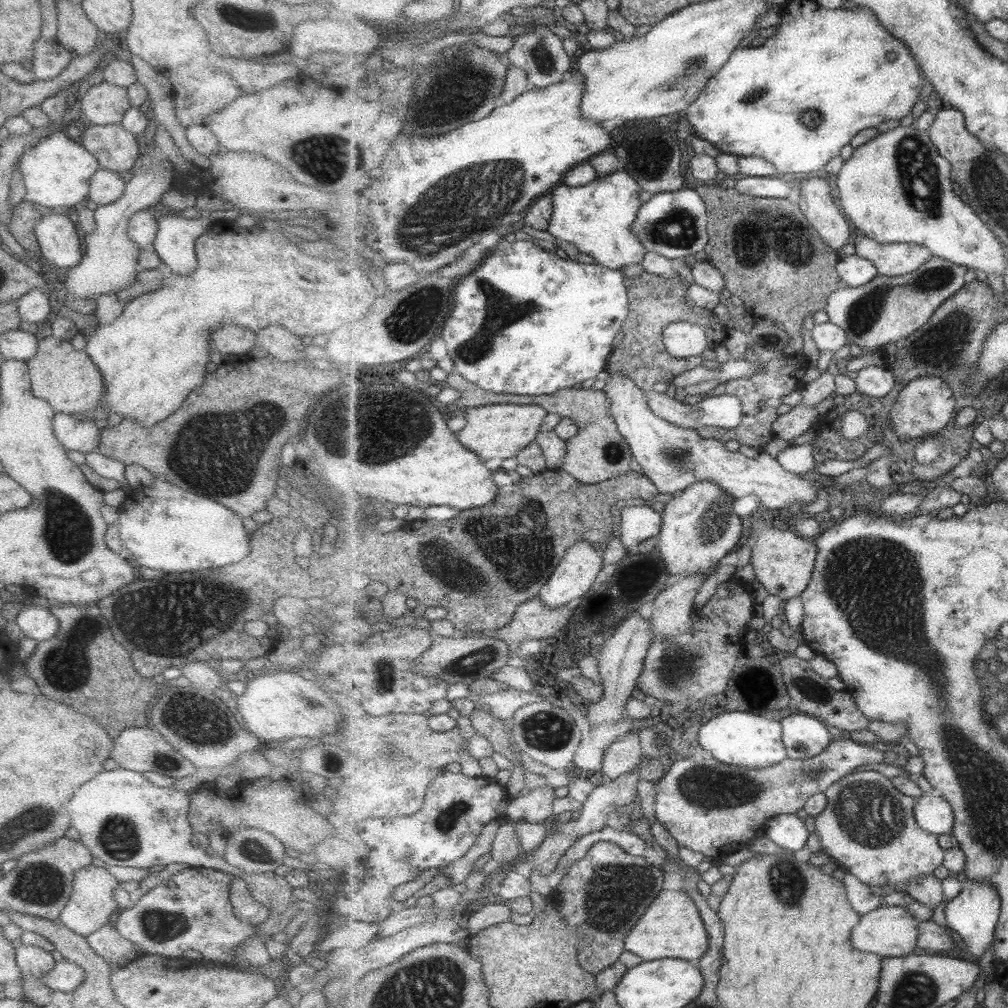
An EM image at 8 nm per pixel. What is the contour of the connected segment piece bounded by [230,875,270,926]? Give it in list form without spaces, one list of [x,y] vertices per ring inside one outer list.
[[[234,875],[230,884],[230,898],[236,918],[250,925],[260,926],[270,916],[270,909],[254,900],[246,880]]]

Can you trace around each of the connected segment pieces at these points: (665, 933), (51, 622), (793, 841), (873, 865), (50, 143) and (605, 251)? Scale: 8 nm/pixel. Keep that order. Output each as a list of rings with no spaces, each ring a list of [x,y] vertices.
[[[685,889],[663,890],[648,914],[628,934],[627,950],[646,961],[662,958],[684,958],[698,962],[711,949],[707,923],[695,901]]]
[[[31,603],[23,606],[15,622],[26,637],[38,641],[54,637],[60,627],[58,618],[51,614],[48,608]]]
[[[783,814],[767,821],[762,834],[784,849],[798,852],[806,848],[811,832],[797,814]]]
[[[858,771],[842,778],[827,790],[828,808],[816,817],[816,832],[819,834],[823,850],[842,862],[852,874],[868,886],[894,888],[894,892],[906,891],[910,878],[920,878],[924,874],[935,874],[944,866],[947,850],[941,846],[939,835],[932,834],[919,825],[916,818],[917,798],[904,794],[891,778],[878,771]]]
[[[65,91],[58,92],[54,98],[42,103],[40,108],[49,117],[52,135],[26,150],[17,165],[27,190],[25,200],[51,209],[83,205],[89,196],[90,179],[101,168],[96,157],[80,142],[66,136],[59,127],[65,115],[61,107],[67,107],[67,96]]]
[[[623,168],[586,186],[564,184],[552,191],[555,214],[548,230],[569,244],[575,244],[581,253],[592,255],[608,268],[620,270],[625,266],[642,264],[649,250],[632,229],[645,206],[640,198],[642,190],[639,179]]]

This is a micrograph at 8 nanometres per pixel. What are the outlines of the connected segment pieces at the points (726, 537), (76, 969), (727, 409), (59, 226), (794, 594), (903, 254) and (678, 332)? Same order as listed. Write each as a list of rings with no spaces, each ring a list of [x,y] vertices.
[[[704,480],[674,495],[666,504],[660,552],[671,576],[703,575],[708,580],[720,562],[740,548],[745,524],[743,518],[734,512],[734,502],[736,496],[724,490],[724,486]]]
[[[64,960],[56,961],[54,968],[44,973],[40,980],[42,980],[42,984],[46,984],[53,991],[61,990],[71,993],[82,985],[85,978],[86,974],[81,966]]]
[[[653,391],[648,393],[648,398],[653,410],[656,414],[659,414],[660,417],[678,426],[688,427],[690,429],[708,428],[708,426],[710,426],[710,428],[735,429],[738,428],[744,420],[744,403],[742,399],[736,395],[714,395],[699,402],[697,405],[688,404],[684,400],[678,402],[675,397]]]
[[[68,214],[45,216],[36,226],[39,252],[47,263],[54,264],[56,270],[62,268],[64,272],[82,260],[81,237]]]
[[[756,521],[750,544],[753,550],[752,564],[757,576],[767,591],[778,595],[784,601],[803,596],[815,577],[819,558],[819,547],[799,533],[780,530],[766,521]]]
[[[860,233],[856,239],[857,254],[872,260],[880,274],[891,277],[916,272],[934,254],[930,248],[916,243],[881,243]]]
[[[690,321],[670,324],[665,330],[665,343],[671,356],[684,359],[702,356],[711,348],[706,328]]]

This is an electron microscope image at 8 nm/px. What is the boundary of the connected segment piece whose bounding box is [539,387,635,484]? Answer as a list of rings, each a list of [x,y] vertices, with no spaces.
[[[574,387],[562,389],[540,396],[539,405],[550,413],[562,414],[563,418],[572,417],[580,425],[580,432],[568,441],[568,454],[560,468],[586,484],[606,482],[630,472],[635,454],[628,439],[620,432],[619,423],[612,414],[612,399],[606,391]]]

